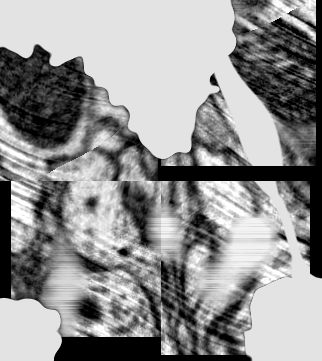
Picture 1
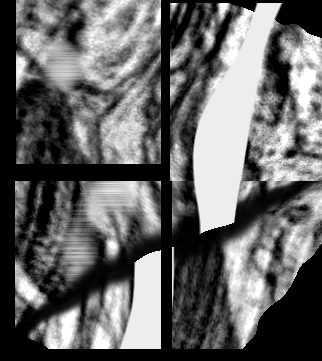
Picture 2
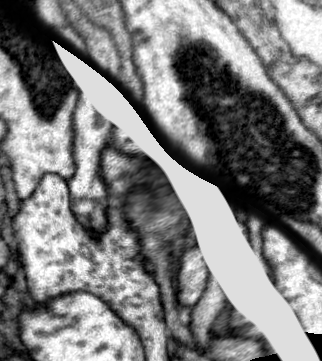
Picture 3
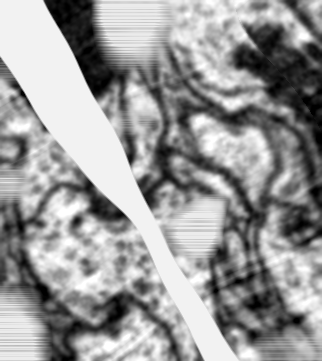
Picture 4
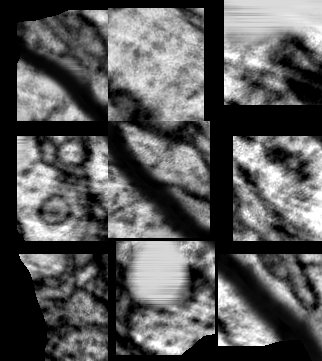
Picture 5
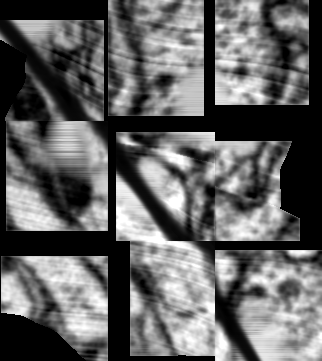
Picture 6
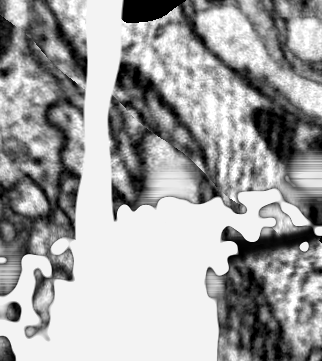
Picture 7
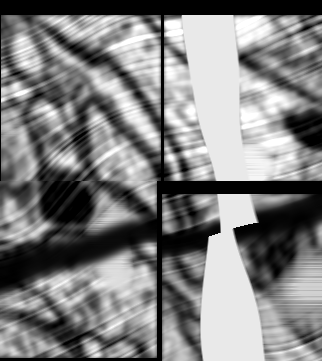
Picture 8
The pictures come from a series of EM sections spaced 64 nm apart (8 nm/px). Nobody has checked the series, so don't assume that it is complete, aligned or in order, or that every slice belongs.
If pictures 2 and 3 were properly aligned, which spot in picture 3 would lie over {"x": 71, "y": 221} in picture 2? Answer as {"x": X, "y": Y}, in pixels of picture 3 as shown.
{"x": 216, "y": 142}

